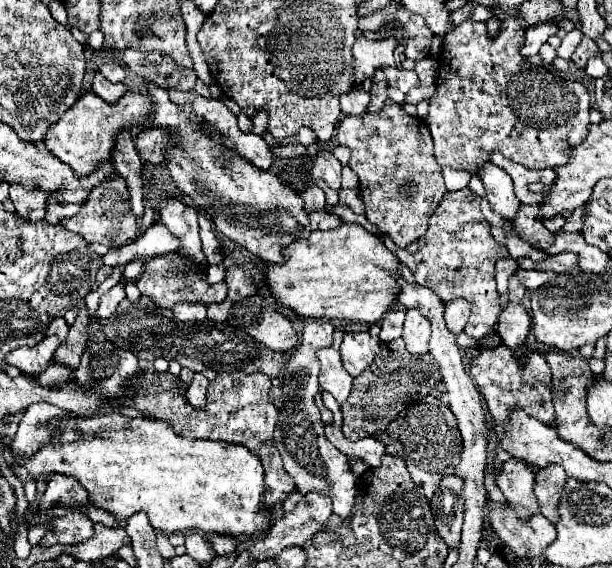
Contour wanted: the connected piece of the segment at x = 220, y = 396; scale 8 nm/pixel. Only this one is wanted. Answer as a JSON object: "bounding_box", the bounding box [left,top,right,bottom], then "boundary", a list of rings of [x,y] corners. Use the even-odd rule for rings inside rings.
{"bounding_box":[130,372,295,510],"boundary":[[[241,372],[218,373],[215,380],[209,382],[207,388],[207,406],[193,408],[187,402],[187,396],[181,394],[179,389],[187,392],[188,384],[176,379],[173,375],[166,373],[158,384],[151,384],[150,381],[141,378],[141,385],[134,389],[134,400],[130,404],[131,408],[147,414],[149,418],[155,420],[165,420],[169,422],[175,432],[187,438],[207,438],[207,440],[225,440],[231,444],[241,444],[249,452],[253,452],[259,460],[265,464],[271,462],[271,468],[267,470],[265,478],[265,498],[263,498],[263,508],[271,510],[277,504],[283,504],[285,498],[295,492],[295,482],[291,476],[287,476],[281,456],[275,450],[273,444],[273,430],[277,422],[277,408],[269,400],[269,388],[271,380],[263,372],[253,372],[253,374],[241,374]]]}

